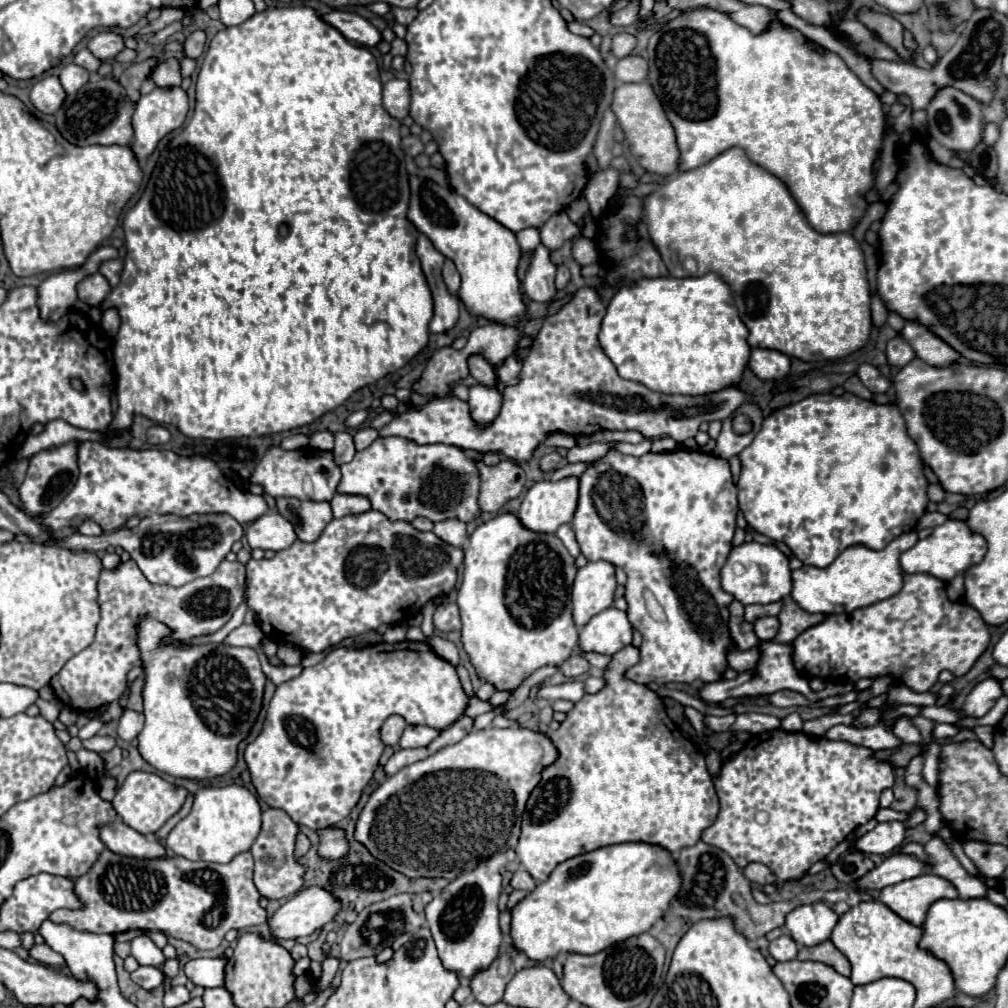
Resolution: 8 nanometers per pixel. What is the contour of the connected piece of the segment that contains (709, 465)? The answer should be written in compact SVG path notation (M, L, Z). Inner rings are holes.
M611 448L605 456L597 458L591 462L591 466L583 472L583 476L579 478L579 502L577 502L577 510L575 510L575 516L571 520L571 528L575 532L575 538L577 538L577 544L581 548L581 554L589 560L589 562L597 562L597 560L607 560L611 562L613 566L619 566L625 570L627 574L627 586L625 586L625 600L629 602L629 608L627 608L627 616L629 616L629 622L635 630L641 632L643 636L643 644L641 644L641 660L639 664L635 664L633 668L629 668L625 672L625 678L627 680L633 680L637 684L669 684L669 682L679 682L679 684L693 684L693 682L715 682L715 680L721 680L725 668L727 668L727 662L725 662L725 652L733 646L731 644L731 638L729 638L729 630L727 630L727 622L729 622L729 610L727 606L733 602L733 596L727 594L723 588L721 588L721 568L725 564L725 560L729 558L729 552L733 548L733 534L735 534L735 518L737 518L737 512L739 512L739 506L737 506L737 484L733 482L733 476L731 476L731 470L729 470L729 462L719 458L719 456L713 456L713 454L705 454L705 452L693 452L693 450L685 450L685 448L677 448L669 454L645 454L641 458L635 458L635 456L625 456L621 452L617 452L615 448ZM643 590L649 590L657 604L663 608L665 612L665 620L653 620L653 616L649 614L647 610L647 604L645 604L645 598L643 598Z

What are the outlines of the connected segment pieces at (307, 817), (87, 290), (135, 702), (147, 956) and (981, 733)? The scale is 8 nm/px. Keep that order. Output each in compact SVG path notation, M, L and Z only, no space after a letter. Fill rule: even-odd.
M405 640L399 644L381 642L365 648L335 648L313 668L305 668L297 678L277 686L261 734L247 744L243 754L251 772L251 782L263 802L271 808L285 810L297 824L315 830L329 828L349 816L371 780L385 750L379 740L379 728L389 716L399 714L407 724L421 724L441 732L463 716L467 700L455 668L425 642Z
M91 274L87 276L83 282L79 282L77 286L77 294L79 294L79 300L85 302L87 306L99 306L103 302L103 298L109 294L111 286L109 282L99 274Z
M137 678L131 688L129 688L129 698L127 704L123 706L125 710L135 710L135 712L143 712L143 700L141 700L141 688L143 688L143 678Z
M137 936L131 942L131 954L141 966L155 966L159 968L165 962L161 948L157 948L147 936Z
M975 726L973 732L975 732L975 736L981 740L983 746L991 748L991 744L993 744L993 728L991 728L991 726Z

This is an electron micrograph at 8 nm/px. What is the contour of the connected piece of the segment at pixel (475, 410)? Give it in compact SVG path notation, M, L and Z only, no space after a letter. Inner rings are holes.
M475 384L469 388L469 406L471 416L477 424L489 424L495 420L501 408L501 392L497 390L497 386Z

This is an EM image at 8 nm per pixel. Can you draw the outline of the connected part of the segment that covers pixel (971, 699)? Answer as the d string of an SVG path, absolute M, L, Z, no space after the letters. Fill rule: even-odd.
M987 678L983 682L979 682L971 692L969 696L965 698L963 702L963 712L965 716L971 716L971 718L981 718L985 716L993 704L997 702L997 698L1003 694L1001 690L1001 682L995 680L995 678Z

